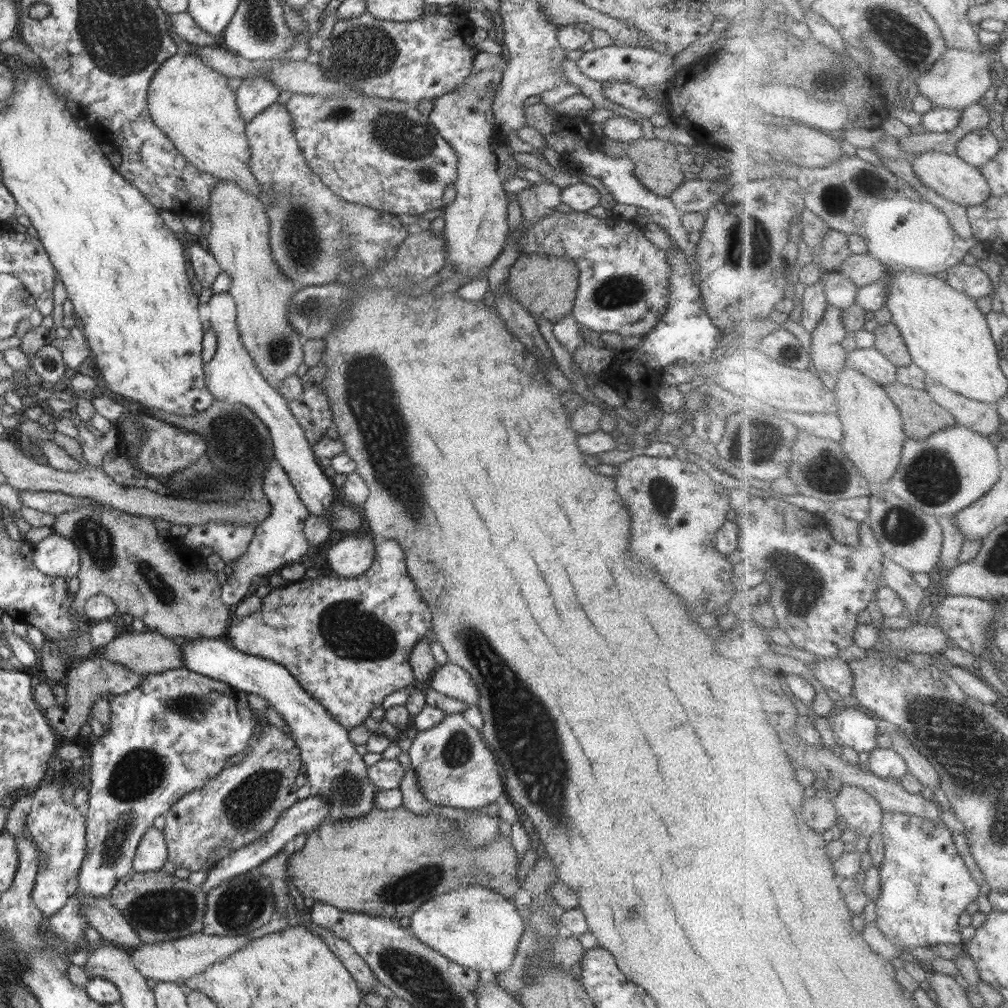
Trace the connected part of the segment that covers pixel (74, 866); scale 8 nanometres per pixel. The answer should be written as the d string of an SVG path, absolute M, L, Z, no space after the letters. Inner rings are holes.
M57 783L42 784L32 793L33 801L25 826L40 846L40 852L45 854L45 862L39 865L31 898L34 905L50 918L66 906L72 893L72 883L78 878L86 854L86 817L84 808L76 807L72 799L62 799Z

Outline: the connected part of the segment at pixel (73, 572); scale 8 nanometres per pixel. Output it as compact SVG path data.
M53 533L33 548L32 564L42 574L69 581L79 573L80 552L68 538Z

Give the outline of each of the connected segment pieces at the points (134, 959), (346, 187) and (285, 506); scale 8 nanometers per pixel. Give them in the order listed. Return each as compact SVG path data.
M198 932L186 938L170 942L156 942L143 944L130 954L130 960L135 969L140 971L144 978L152 978L158 982L180 983L197 974L202 974L210 965L224 961L227 957L246 948L251 942L247 935L244 936L210 936Z
M293 94L285 105L294 123L302 156L339 198L385 213L415 217L444 207L444 190L457 179L458 155L417 108L394 99L376 104L370 97L364 96L322 98L307 94Z
M275 458L268 462L266 469L268 470L264 470L262 490L269 500L271 511L257 526L246 552L228 570L228 578L230 577L230 579L221 586L222 602L230 608L234 608L250 594L249 586L256 576L270 577L289 564L303 561L304 554L310 550L310 544L306 542L302 530L304 529L304 521L311 515L311 512L304 506L288 474L284 472L284 468L278 464Z

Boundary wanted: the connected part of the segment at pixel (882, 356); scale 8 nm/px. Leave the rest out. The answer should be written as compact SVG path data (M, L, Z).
M876 347L850 351L847 366L861 370L881 385L898 382L899 366L896 366L886 353Z

